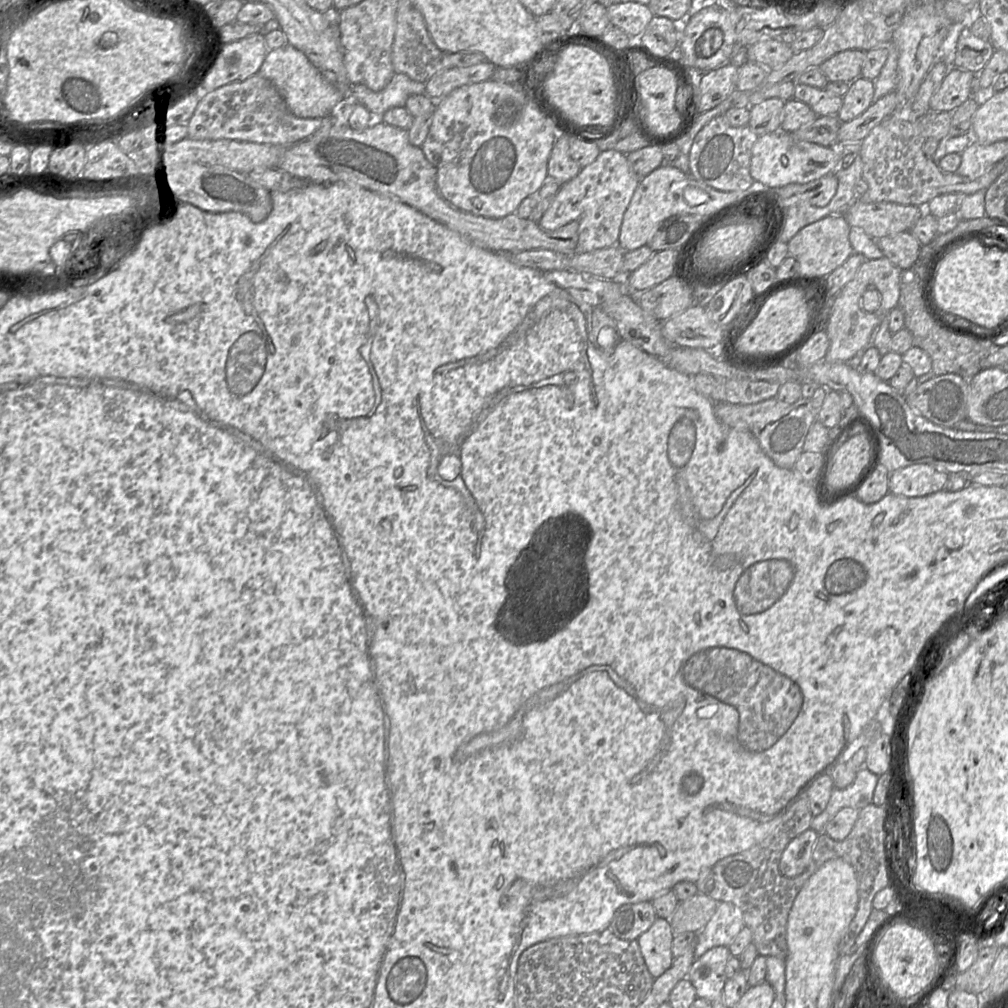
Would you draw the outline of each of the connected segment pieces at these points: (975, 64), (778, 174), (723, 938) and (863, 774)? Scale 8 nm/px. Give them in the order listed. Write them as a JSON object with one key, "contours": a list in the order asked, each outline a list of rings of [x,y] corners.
{"contours":[[[[963,27],[958,39],[953,67],[978,75],[995,51],[990,41],[976,37],[969,27]]],[[[777,131],[758,136],[753,145],[750,161],[750,174],[762,187],[777,189],[788,184],[804,184],[828,174],[839,167],[840,153],[836,147],[826,147],[802,141],[792,133]]],[[[718,902],[717,909],[697,934],[694,961],[716,946],[729,947],[744,927],[743,913],[732,902]]],[[[865,767],[857,770],[855,780],[844,789],[833,788],[825,810],[812,818],[811,829],[824,833],[826,824],[843,808],[861,810],[873,803],[873,793],[878,781],[876,774]]]]}

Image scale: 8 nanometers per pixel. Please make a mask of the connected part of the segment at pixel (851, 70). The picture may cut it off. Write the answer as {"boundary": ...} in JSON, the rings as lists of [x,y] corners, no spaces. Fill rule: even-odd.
{"boundary":[[[845,50],[823,62],[819,69],[830,82],[853,82],[861,76],[865,55],[862,50]]]}

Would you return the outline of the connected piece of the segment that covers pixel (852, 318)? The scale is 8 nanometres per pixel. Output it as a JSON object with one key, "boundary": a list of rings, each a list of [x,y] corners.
{"boundary":[[[885,256],[865,260],[853,279],[833,297],[830,317],[824,329],[830,343],[824,358],[826,361],[848,362],[859,350],[868,348],[873,330],[899,305],[900,273],[901,270]]]}

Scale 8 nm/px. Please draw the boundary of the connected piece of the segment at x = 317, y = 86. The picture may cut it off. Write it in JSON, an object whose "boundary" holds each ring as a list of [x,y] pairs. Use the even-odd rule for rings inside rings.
{"boundary":[[[288,43],[269,50],[257,74],[276,87],[288,109],[300,118],[325,118],[334,115],[345,103],[344,94],[328,82],[301,51]]]}

